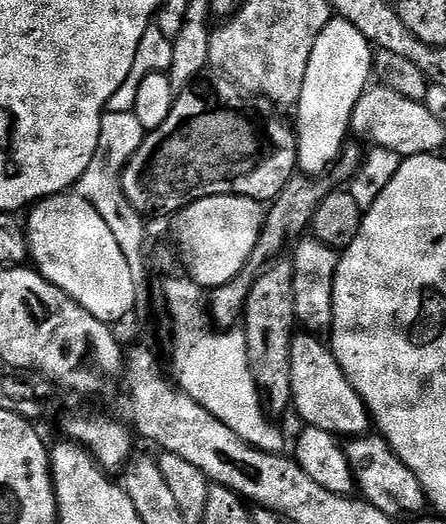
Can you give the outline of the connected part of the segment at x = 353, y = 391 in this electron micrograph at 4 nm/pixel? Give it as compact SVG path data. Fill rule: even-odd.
M314 333L295 334L292 341L293 410L305 426L324 429L339 437L357 437L367 434L372 427L372 414L358 390L350 383L350 376L342 372L333 350L321 343Z

